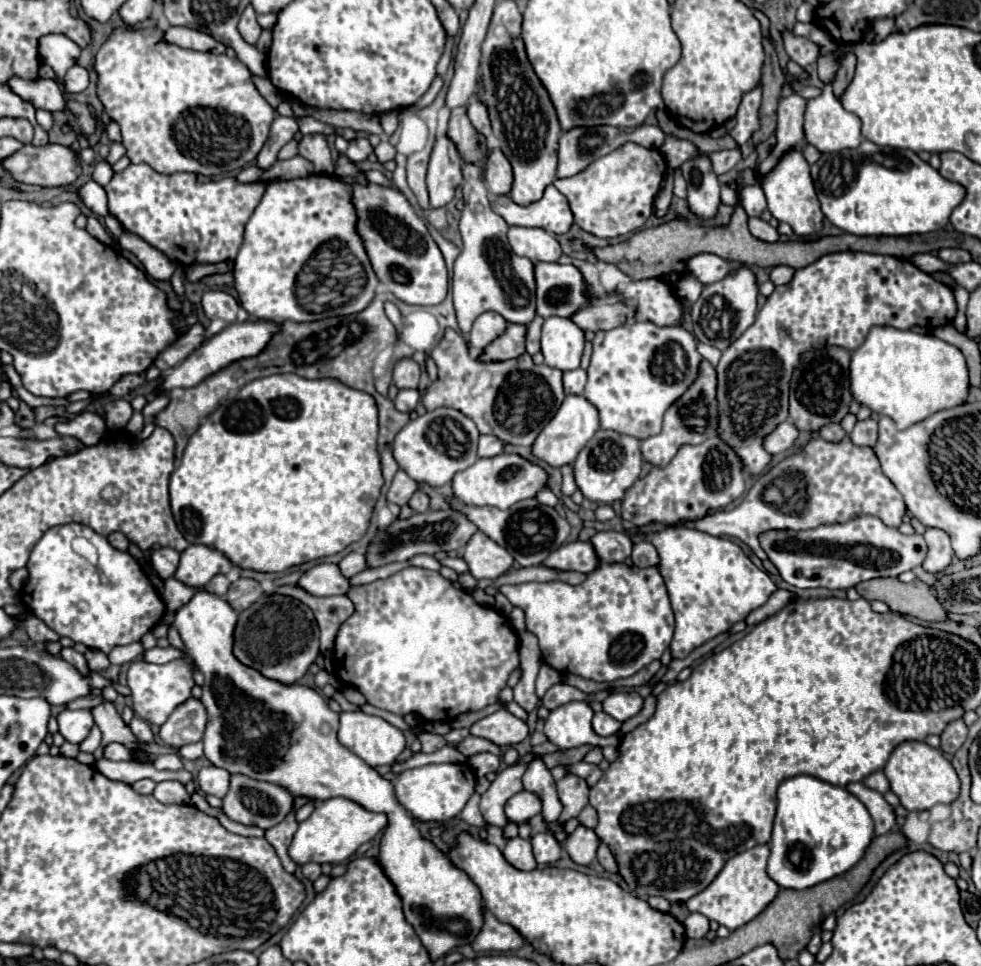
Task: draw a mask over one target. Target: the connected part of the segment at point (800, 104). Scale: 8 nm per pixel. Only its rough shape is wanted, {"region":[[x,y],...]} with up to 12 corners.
{"region":[[790,94],[780,100],[776,144],[760,164],[760,176],[778,160],[806,144],[806,98]]}

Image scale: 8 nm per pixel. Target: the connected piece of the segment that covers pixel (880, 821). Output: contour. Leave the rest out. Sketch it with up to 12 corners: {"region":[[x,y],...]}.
{"region":[[862,782],[848,784],[874,818],[874,834],[882,836],[896,824],[894,808],[880,792]]}

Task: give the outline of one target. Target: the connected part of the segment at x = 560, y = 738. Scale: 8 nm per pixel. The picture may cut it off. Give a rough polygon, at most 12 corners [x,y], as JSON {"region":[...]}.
{"region":[[588,702],[550,712],[544,734],[562,750],[600,746],[612,763],[621,736],[598,736]]}

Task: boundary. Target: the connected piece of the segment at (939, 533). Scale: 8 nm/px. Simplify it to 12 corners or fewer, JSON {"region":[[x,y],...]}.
{"region":[[926,528],[922,568],[938,574],[952,560],[944,530]]}

